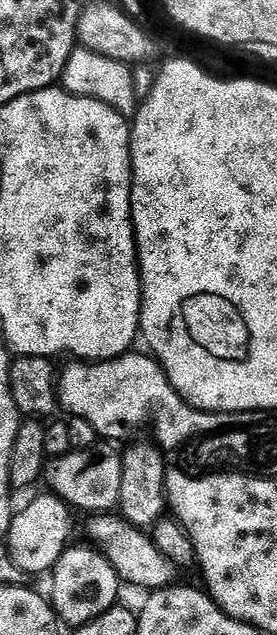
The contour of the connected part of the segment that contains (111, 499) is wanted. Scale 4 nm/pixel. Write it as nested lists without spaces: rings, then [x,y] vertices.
[[[85,448],[56,456],[45,469],[45,484],[52,493],[58,494],[71,505],[72,509],[86,514],[111,514],[118,509],[121,498],[121,474],[123,457],[111,448]]]

